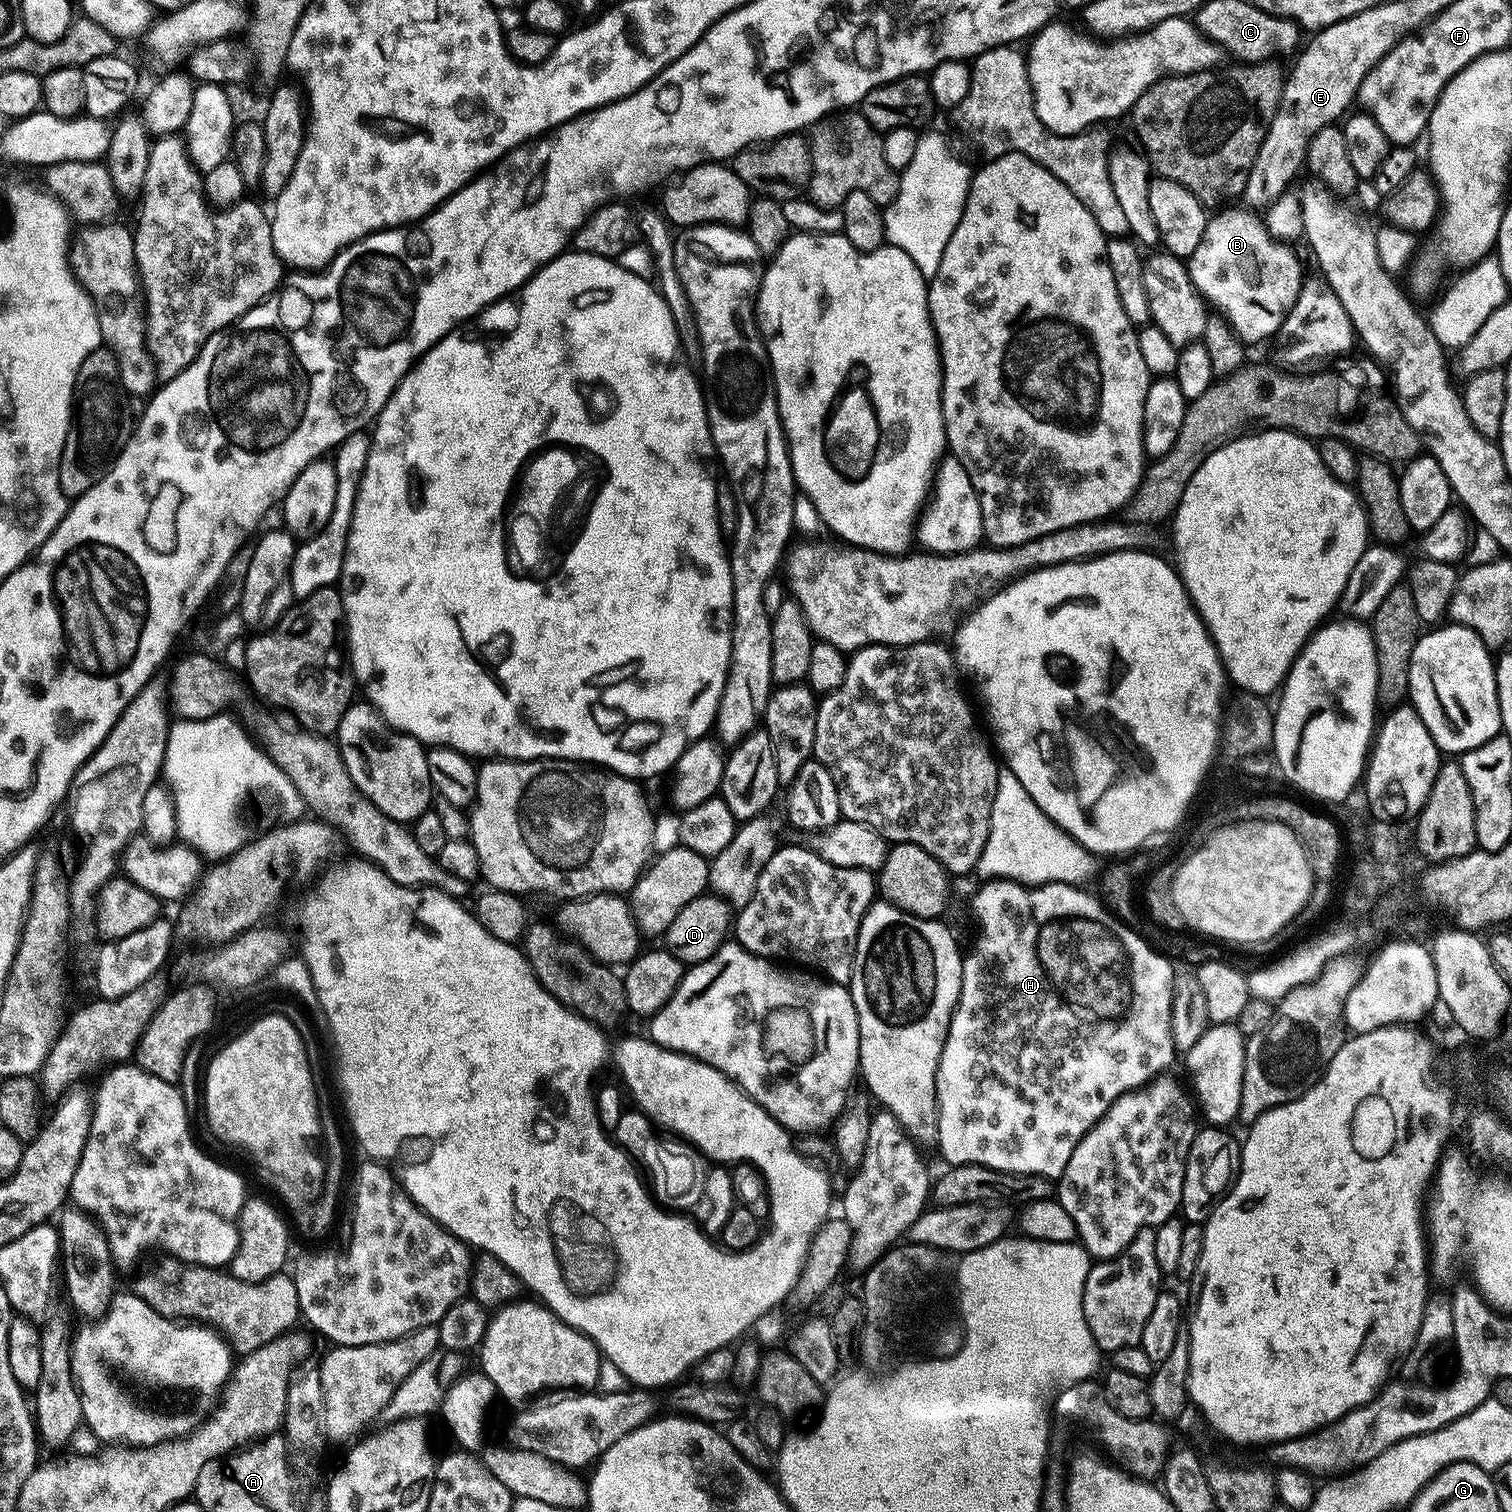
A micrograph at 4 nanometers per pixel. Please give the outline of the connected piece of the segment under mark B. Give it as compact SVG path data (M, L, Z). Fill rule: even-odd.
M1239 207L1217 211L1220 213L1209 219L1202 234L1202 242L1198 242L1198 250L1186 257L1186 263L1197 292L1219 313L1224 323L1232 327L1232 332L1240 339L1240 343L1251 346L1259 340L1271 341L1279 332L1288 311L1298 298L1306 273L1300 265L1300 256L1292 249L1295 247L1291 243L1276 239L1255 211Z

